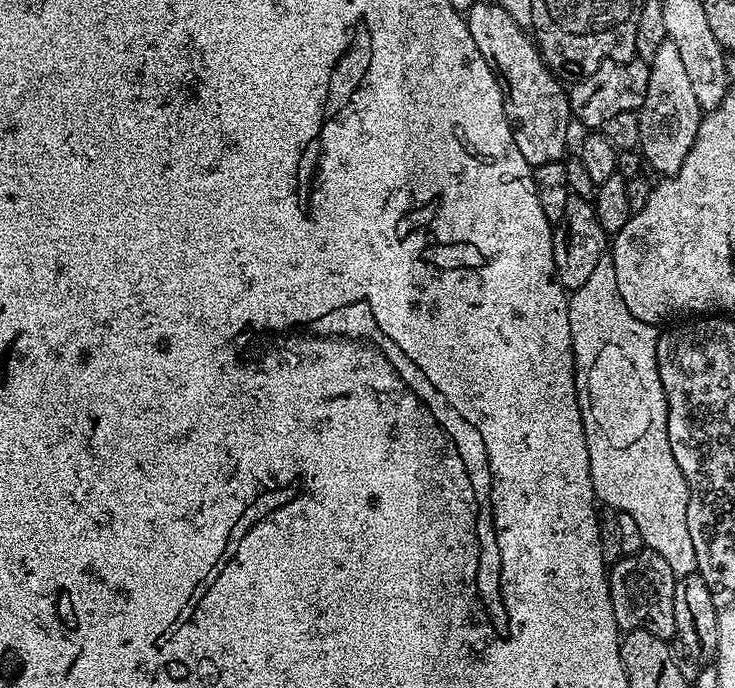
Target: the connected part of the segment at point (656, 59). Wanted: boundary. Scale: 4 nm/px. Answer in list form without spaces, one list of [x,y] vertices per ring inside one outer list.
[[[670,39],[664,40],[662,46],[658,46],[658,54],[654,54],[648,64],[650,74],[650,86],[646,86],[646,98],[638,109],[640,117],[640,143],[638,152],[644,155],[644,160],[660,172],[661,177],[673,176],[680,169],[682,162],[686,162],[686,154],[690,154],[690,146],[694,146],[694,138],[698,134],[698,126],[702,119],[702,109],[698,106],[698,98],[694,98],[694,89],[690,87],[690,77],[678,55],[678,46]]]

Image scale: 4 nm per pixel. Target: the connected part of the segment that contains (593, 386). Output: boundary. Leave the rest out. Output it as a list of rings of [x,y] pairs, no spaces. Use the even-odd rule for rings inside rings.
[[[608,254],[600,257],[598,266],[594,266],[586,283],[571,293],[568,317],[572,353],[576,363],[576,397],[584,423],[592,488],[596,491],[596,499],[601,505],[609,504],[612,507],[609,509],[628,512],[630,518],[638,522],[638,530],[642,530],[645,545],[666,558],[666,566],[670,566],[672,575],[677,578],[689,576],[696,571],[696,559],[694,542],[690,542],[690,529],[686,526],[688,487],[670,450],[668,407],[656,361],[657,329],[634,318],[634,314],[626,310],[626,302],[622,302],[618,294],[614,262]]]

